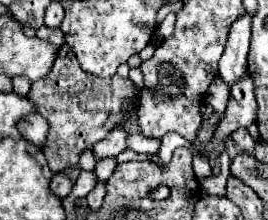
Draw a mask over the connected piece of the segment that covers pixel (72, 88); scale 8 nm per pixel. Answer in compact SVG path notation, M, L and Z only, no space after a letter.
M63 45L59 49L53 69L47 73L47 77L35 81L27 95L35 103L37 113L41 113L49 123L49 135L41 151L47 157L51 171L59 173L65 171L67 167L77 165L79 155L85 149L91 149L97 141L105 139L105 135L115 125L125 125L127 133L137 133L139 127L135 107L127 101L131 95L133 83L129 79L121 79L119 75L101 79L85 73L79 67L71 47Z

